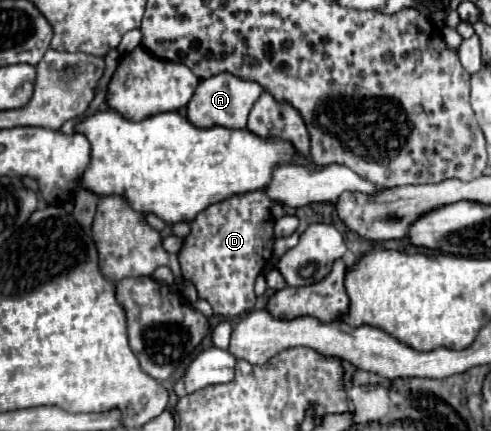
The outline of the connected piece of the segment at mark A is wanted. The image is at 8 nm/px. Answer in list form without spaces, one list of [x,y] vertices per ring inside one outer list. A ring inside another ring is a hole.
[[[214,75],[212,79],[204,79],[198,85],[198,91],[194,93],[194,97],[190,99],[188,107],[186,107],[186,117],[194,127],[202,127],[202,129],[210,129],[214,125],[218,127],[226,127],[226,129],[246,129],[246,121],[248,121],[248,113],[252,109],[252,105],[258,101],[262,93],[262,87],[258,83],[250,83],[250,81],[242,81],[234,75]]]

